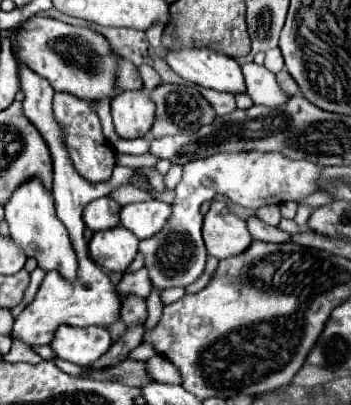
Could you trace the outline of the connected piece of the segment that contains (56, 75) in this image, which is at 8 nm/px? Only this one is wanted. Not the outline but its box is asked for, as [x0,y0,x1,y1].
[17,16,117,102]

